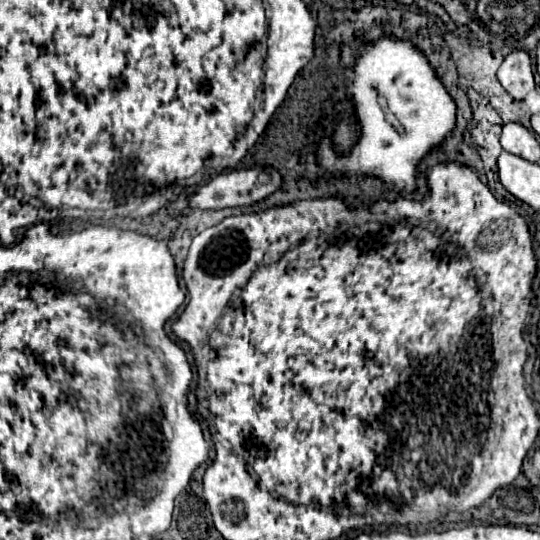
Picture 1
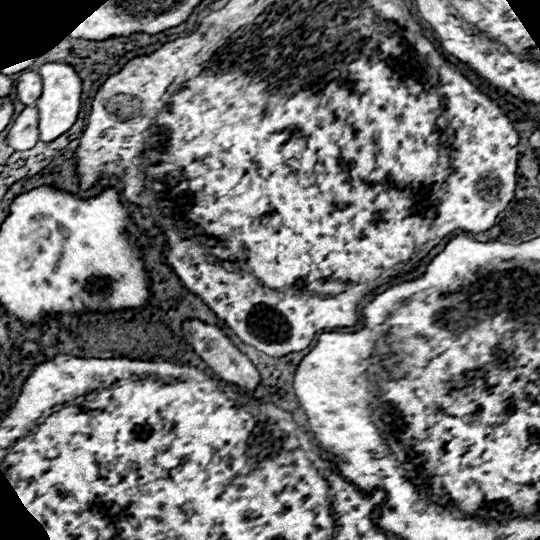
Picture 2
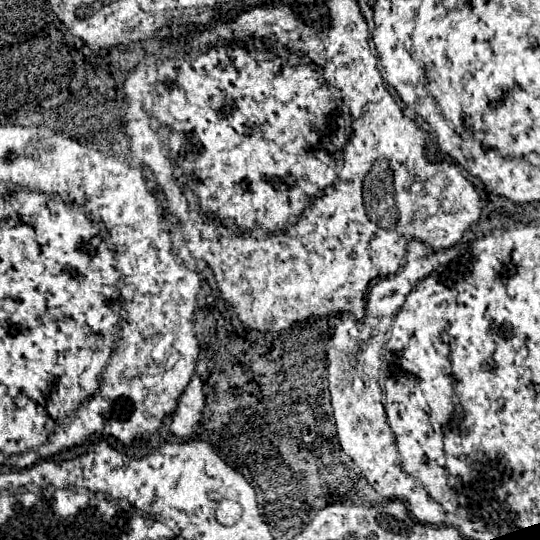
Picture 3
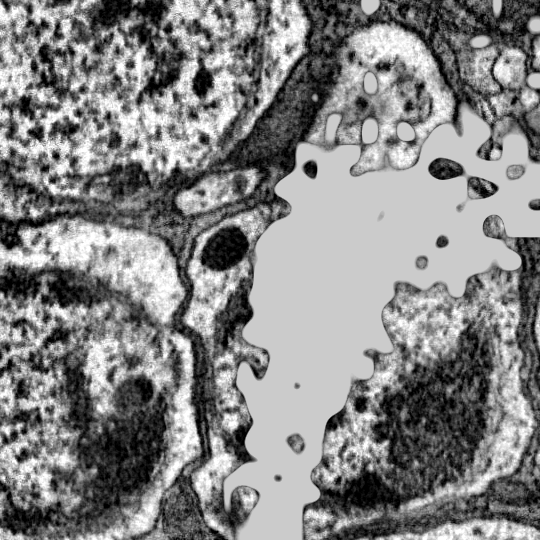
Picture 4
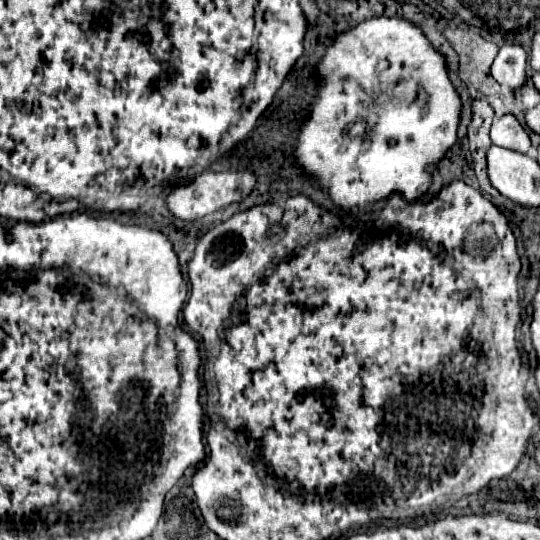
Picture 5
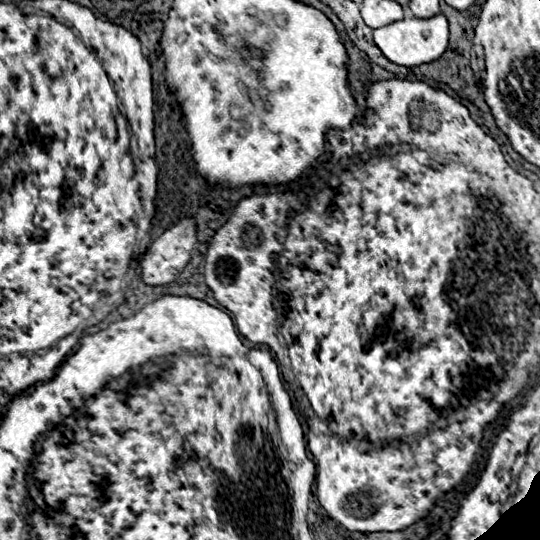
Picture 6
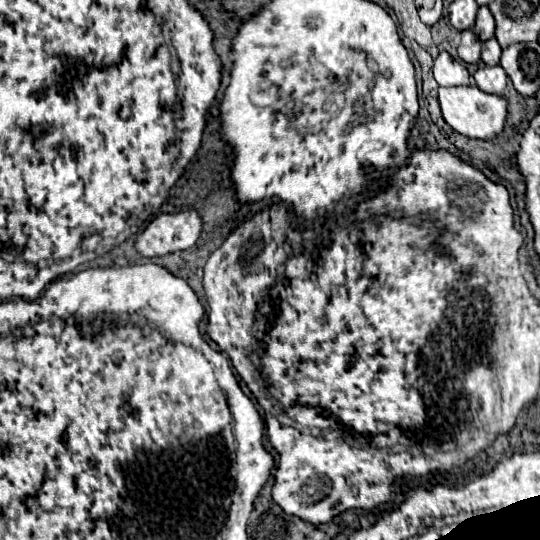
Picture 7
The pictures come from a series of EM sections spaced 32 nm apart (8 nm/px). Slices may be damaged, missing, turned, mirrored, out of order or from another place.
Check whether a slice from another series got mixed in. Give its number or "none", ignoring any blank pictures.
3

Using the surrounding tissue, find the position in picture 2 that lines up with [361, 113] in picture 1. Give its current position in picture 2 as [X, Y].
[74, 280]

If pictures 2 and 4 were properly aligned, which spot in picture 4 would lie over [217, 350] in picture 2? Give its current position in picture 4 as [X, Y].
[232, 186]

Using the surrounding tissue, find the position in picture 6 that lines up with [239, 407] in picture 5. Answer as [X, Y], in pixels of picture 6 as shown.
[320, 395]

